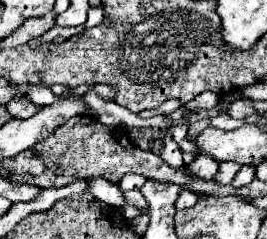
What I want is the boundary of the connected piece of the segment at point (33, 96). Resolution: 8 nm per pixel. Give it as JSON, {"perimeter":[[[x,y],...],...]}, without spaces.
{"perimeter":[[[31,87],[28,89],[26,96],[38,105],[51,105],[58,101],[58,96],[54,95],[50,88]]]}

